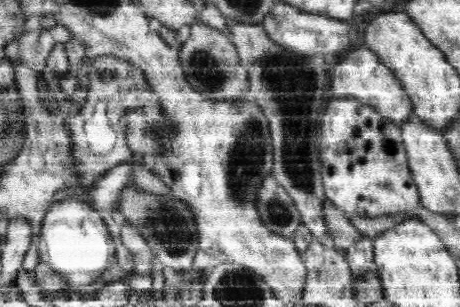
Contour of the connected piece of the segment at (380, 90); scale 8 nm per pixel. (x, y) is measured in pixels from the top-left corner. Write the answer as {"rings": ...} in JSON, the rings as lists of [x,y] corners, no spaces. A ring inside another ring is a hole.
{"rings":[[[358,48],[350,52],[344,60],[335,64],[329,72],[330,88],[336,98],[346,97],[358,99],[361,103],[373,106],[378,113],[386,115],[399,127],[415,117],[413,102],[406,94],[405,87],[398,81],[393,70],[381,62],[381,59],[370,48]]]}

